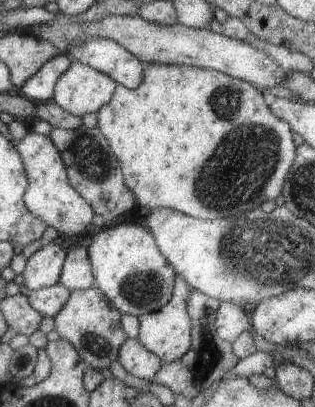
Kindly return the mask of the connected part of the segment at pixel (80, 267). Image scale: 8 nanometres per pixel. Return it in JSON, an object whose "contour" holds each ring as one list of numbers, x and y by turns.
{"contour":[[74,247,65,254,58,284,69,291,82,291,94,285,87,249]]}

